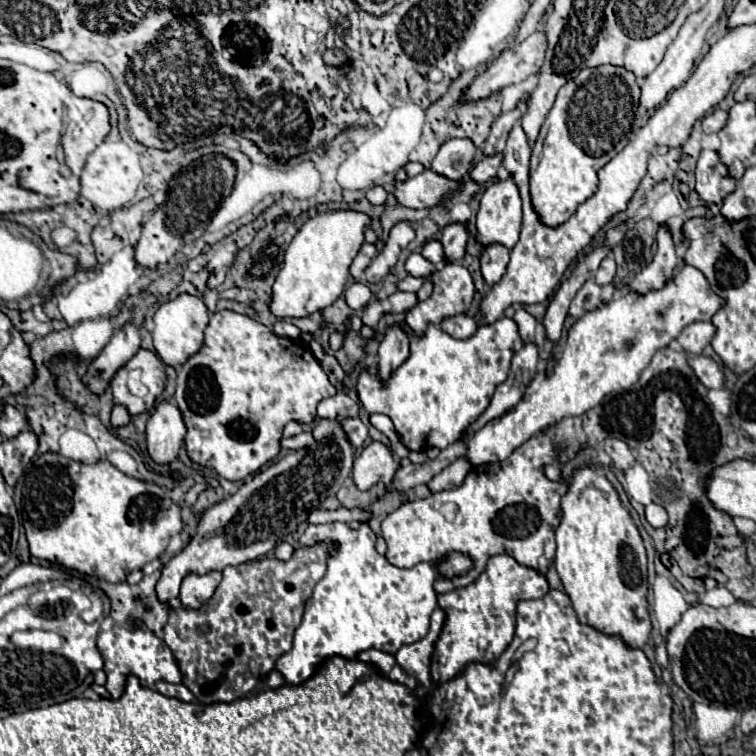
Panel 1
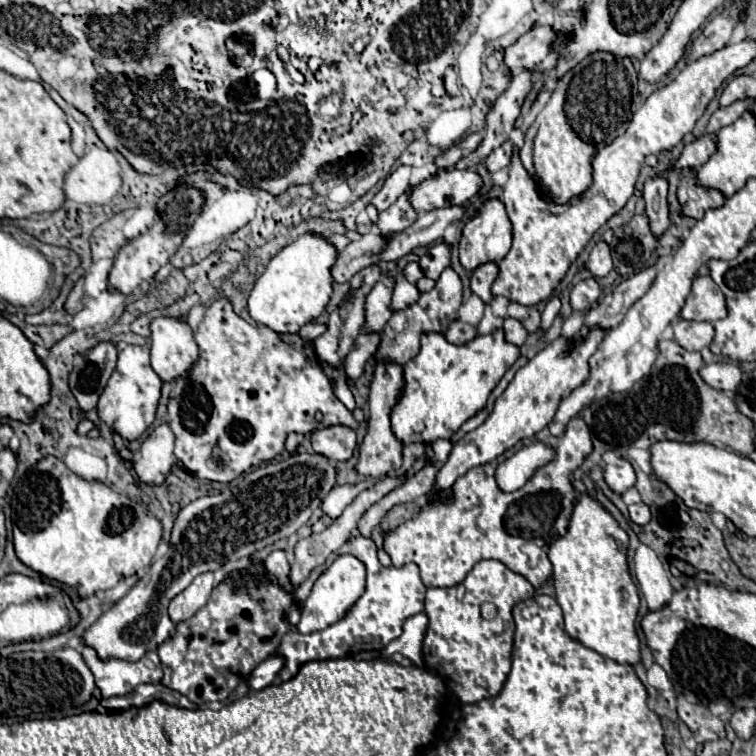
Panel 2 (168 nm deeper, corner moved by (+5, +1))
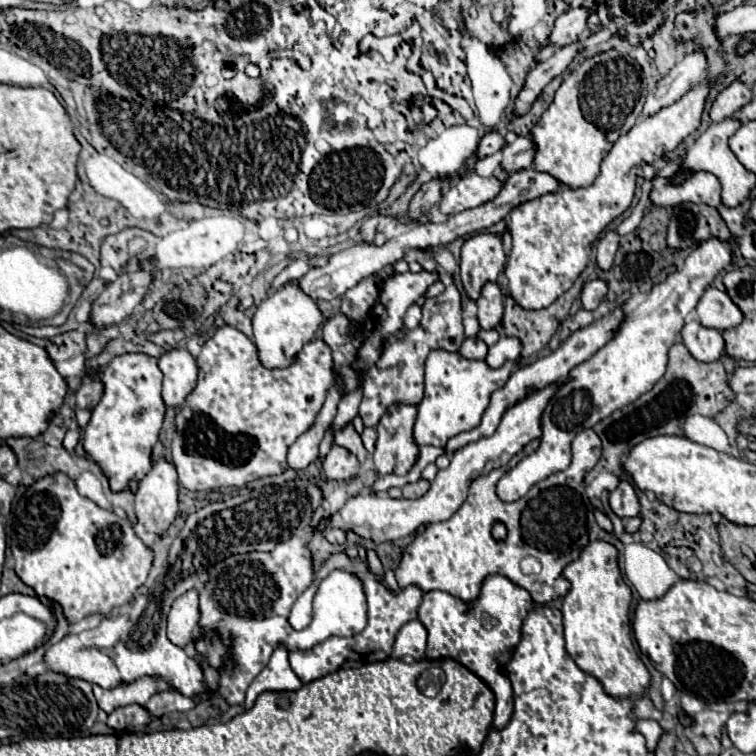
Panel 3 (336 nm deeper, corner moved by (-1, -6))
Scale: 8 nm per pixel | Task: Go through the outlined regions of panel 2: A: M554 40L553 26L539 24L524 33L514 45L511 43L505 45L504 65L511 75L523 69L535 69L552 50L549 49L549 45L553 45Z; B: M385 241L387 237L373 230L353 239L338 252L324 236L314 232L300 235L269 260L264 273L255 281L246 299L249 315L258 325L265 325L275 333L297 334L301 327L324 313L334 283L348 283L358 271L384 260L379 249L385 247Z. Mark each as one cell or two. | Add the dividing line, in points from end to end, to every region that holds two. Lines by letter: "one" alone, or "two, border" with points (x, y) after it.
A: one
B: two, border (338, 252), (330, 269), (330, 276), (334, 282)

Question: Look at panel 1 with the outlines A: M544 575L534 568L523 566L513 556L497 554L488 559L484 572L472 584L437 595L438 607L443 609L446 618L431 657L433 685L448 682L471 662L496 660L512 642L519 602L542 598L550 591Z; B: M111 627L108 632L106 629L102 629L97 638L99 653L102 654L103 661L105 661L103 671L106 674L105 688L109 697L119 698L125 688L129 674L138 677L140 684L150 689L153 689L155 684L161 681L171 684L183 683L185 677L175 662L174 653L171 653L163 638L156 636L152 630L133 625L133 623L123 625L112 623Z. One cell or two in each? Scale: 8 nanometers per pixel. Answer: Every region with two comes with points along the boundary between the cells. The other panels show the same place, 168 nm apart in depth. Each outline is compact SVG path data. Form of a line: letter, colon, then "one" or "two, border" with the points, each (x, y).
A: one
B: one

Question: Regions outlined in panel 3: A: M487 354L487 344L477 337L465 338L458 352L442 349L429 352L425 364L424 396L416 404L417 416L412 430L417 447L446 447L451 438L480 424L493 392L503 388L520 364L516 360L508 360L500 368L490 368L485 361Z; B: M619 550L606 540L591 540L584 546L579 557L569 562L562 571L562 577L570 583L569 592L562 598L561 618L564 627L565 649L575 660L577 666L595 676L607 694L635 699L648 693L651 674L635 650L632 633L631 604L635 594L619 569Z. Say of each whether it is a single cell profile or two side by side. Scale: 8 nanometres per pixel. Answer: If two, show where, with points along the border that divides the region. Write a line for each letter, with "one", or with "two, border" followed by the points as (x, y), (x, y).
A: two, border (458, 351), (461, 355), (472, 359), (484, 359)
B: one

